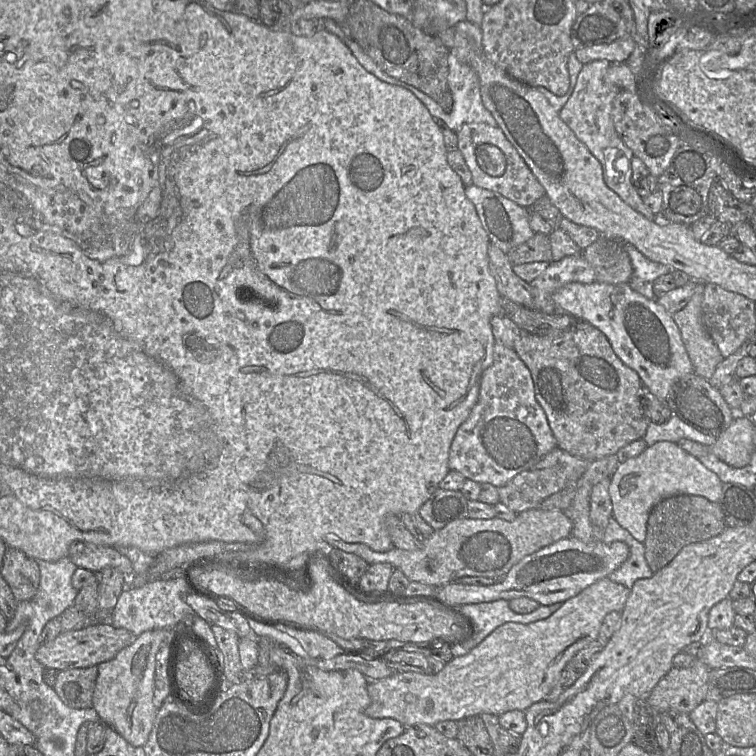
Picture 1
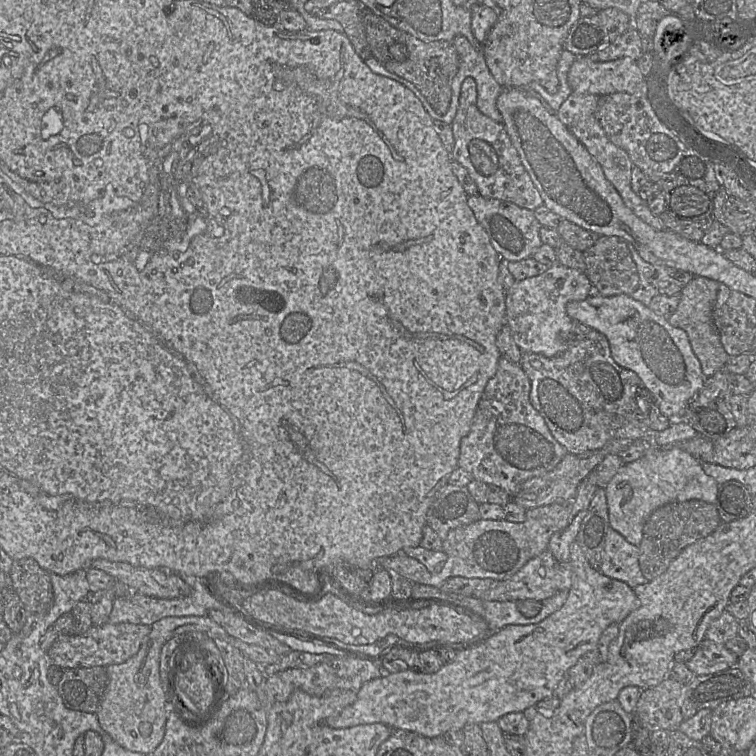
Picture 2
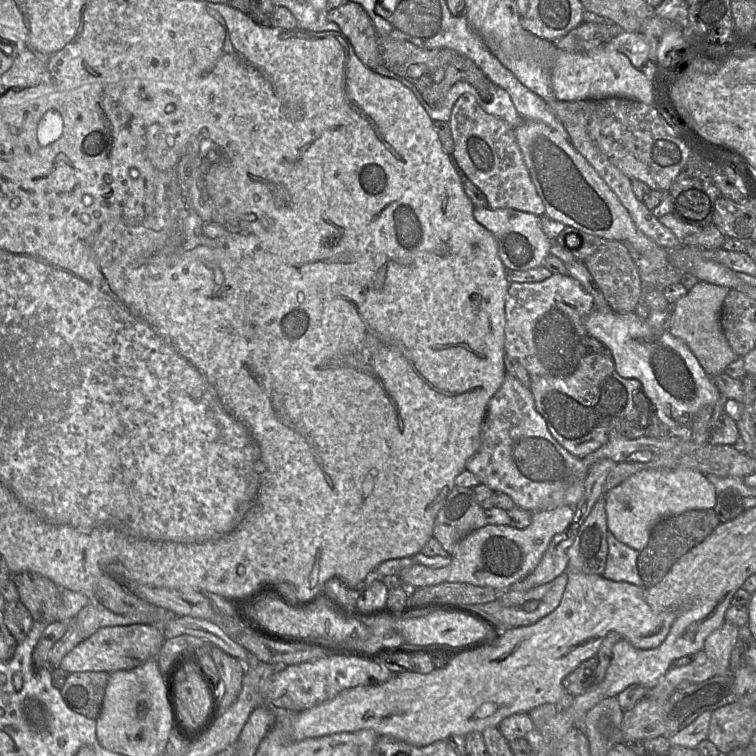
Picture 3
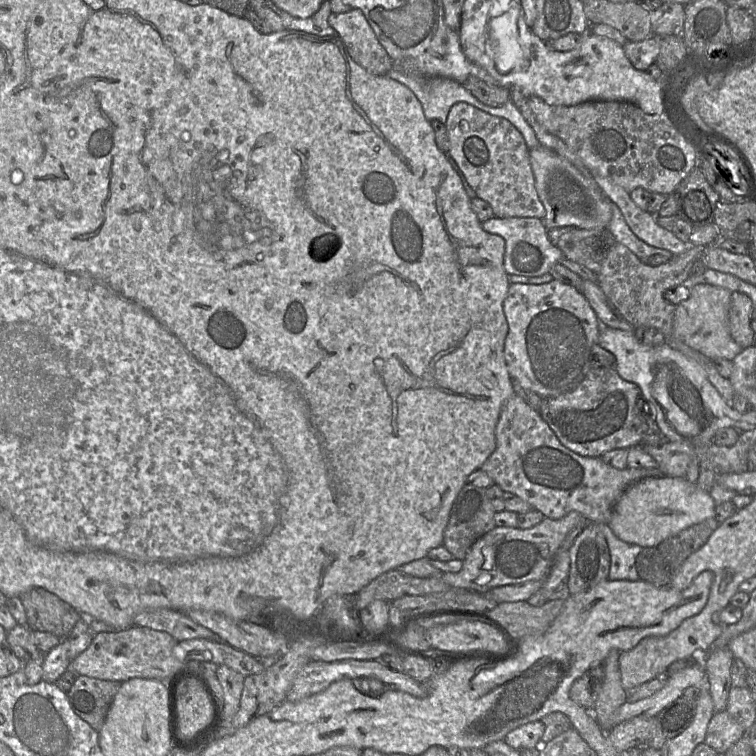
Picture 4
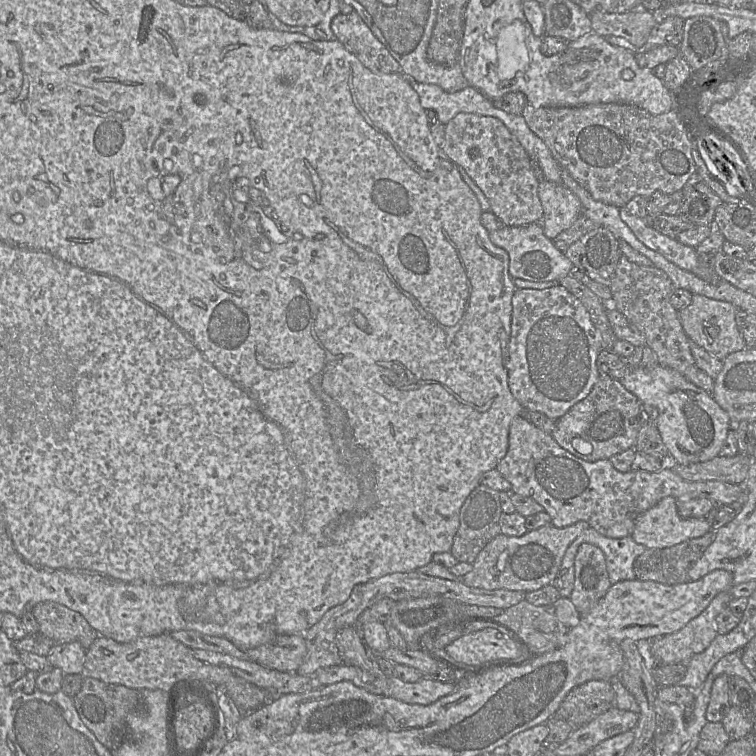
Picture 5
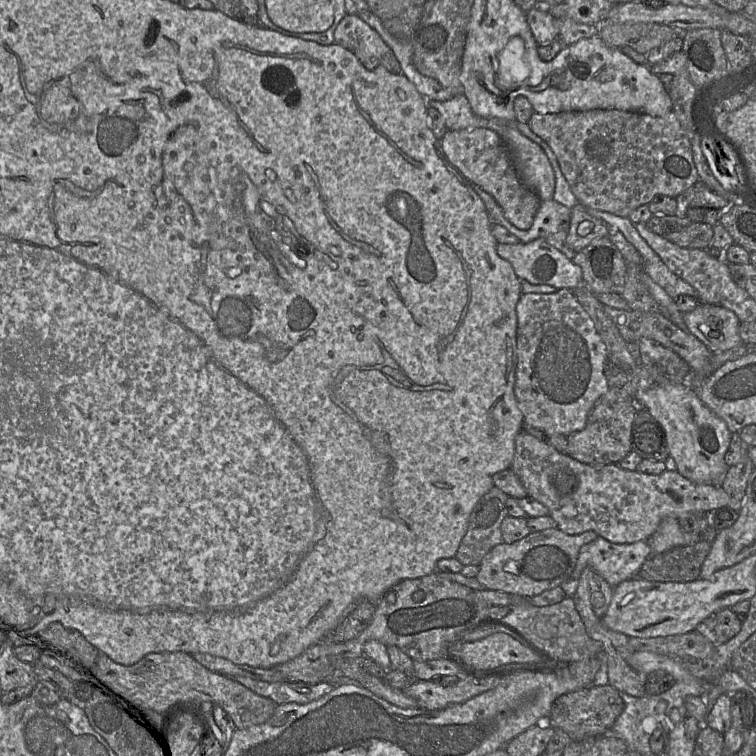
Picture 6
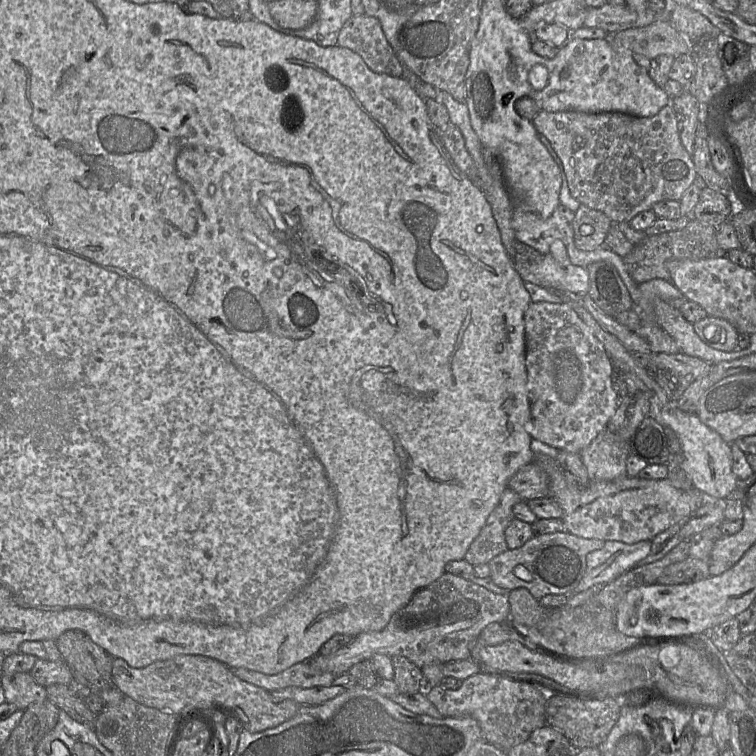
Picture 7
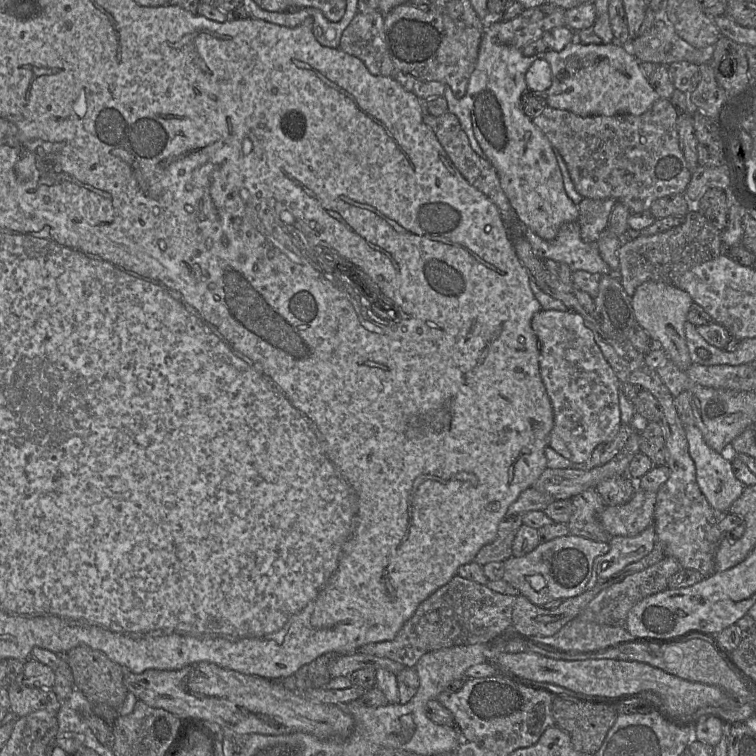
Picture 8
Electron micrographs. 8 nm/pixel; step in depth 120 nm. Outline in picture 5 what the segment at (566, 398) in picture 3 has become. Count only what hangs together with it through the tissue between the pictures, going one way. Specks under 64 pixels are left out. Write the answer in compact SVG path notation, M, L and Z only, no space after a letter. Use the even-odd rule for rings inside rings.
M600 377L587 397L556 421L552 437L562 448L583 460L609 459L634 447L641 404L619 380Z

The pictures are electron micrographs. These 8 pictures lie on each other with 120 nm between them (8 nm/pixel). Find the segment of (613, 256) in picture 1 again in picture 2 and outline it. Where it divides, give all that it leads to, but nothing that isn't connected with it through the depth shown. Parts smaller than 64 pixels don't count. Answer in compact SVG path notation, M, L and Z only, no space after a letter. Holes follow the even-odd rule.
M600 236L597 242L583 252L588 276L594 292L601 296L631 295L639 286L639 274L635 262L628 249L628 242L617 236Z

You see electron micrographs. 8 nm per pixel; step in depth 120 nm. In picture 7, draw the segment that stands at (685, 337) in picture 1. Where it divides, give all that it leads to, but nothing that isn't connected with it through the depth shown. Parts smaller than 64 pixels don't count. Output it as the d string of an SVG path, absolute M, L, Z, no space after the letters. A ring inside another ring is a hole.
M707 315L692 324L699 338L711 348L725 352L737 349L738 331L728 321Z

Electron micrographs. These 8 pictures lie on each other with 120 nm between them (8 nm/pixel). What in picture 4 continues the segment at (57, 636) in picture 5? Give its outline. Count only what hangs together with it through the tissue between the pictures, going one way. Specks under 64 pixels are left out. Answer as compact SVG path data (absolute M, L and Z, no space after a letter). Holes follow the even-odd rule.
M32 588L20 597L33 631L50 632L66 639L82 618L73 607L43 588Z

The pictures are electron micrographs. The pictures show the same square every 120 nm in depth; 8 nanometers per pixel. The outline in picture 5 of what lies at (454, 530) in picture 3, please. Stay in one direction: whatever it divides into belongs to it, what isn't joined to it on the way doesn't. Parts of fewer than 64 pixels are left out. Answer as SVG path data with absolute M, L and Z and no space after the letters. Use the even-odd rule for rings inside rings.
M480 484L468 495L460 509L460 524L450 551L458 562L472 564L486 544L501 533L500 517L502 513L500 491Z

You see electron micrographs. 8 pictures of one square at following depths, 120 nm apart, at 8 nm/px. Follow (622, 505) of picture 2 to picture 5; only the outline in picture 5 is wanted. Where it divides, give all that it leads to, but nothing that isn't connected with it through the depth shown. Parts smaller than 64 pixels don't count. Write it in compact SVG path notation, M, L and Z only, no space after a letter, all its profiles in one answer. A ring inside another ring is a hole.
M667 496L640 514L631 537L646 548L666 548L711 530L706 518L683 518L677 510L677 499Z

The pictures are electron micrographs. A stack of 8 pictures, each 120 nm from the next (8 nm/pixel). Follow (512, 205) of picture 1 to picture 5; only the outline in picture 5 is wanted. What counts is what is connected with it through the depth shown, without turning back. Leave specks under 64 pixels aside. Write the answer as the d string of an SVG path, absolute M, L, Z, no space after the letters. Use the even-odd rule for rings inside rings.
M531 223L523 226L504 226L490 232L490 240L503 248L509 256L509 274L512 278L522 278L531 281L558 281L572 274L576 269L566 255L557 249L553 241L545 236L541 223Z

